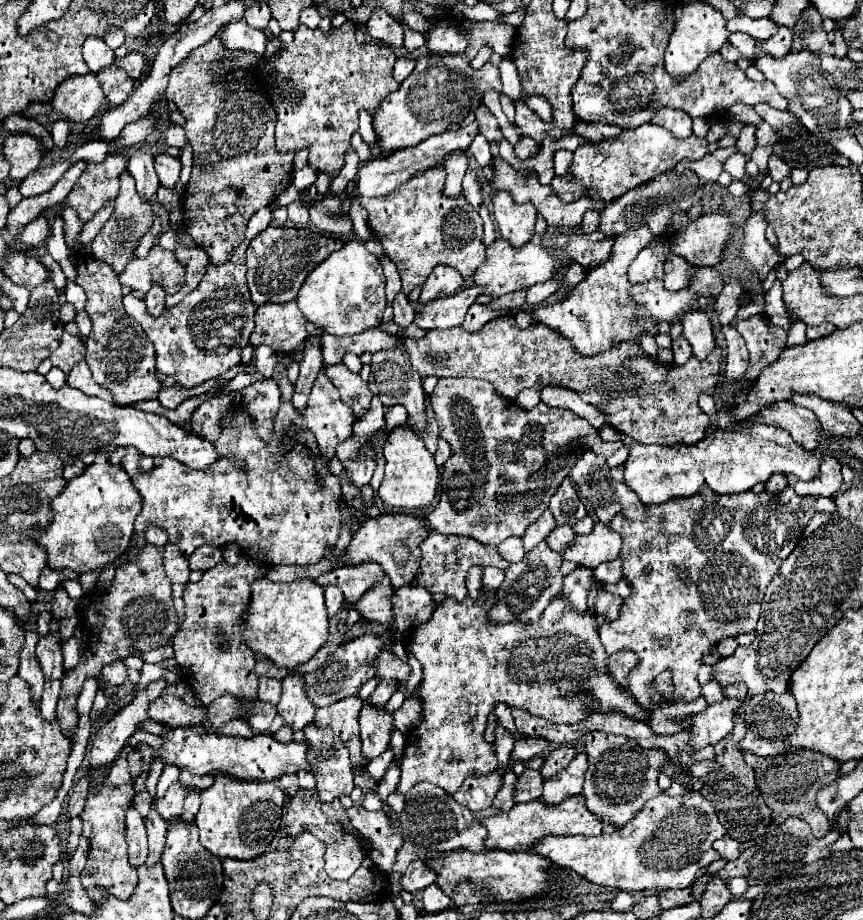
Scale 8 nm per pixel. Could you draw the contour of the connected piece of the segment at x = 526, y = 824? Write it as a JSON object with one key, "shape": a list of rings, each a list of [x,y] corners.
{"shape":[[[582,795],[564,799],[558,805],[540,803],[540,799],[534,799],[528,803],[518,803],[508,813],[500,811],[492,817],[482,819],[482,825],[488,831],[488,835],[484,839],[486,849],[504,849],[510,853],[516,851],[516,847],[518,847],[518,851],[530,851],[546,835],[588,835],[588,837],[594,837],[594,835],[602,835],[608,831],[616,831],[616,827],[612,827],[608,823],[600,823],[600,819],[590,815],[590,811],[584,805]]]}

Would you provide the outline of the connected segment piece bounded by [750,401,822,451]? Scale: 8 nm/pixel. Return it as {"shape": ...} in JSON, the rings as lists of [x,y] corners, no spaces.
{"shape":[[[790,401],[772,403],[770,407],[764,407],[756,415],[752,415],[750,419],[788,431],[792,439],[796,439],[796,443],[800,443],[806,451],[812,451],[816,447],[816,439],[822,429],[820,421],[816,419],[816,415],[812,415],[812,411],[792,405]]]}

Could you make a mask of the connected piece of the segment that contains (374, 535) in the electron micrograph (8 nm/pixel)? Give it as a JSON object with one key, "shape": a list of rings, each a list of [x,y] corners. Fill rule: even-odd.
{"shape":[[[378,515],[374,519],[366,519],[358,531],[352,535],[350,545],[342,551],[342,555],[336,555],[336,547],[326,547],[324,557],[330,559],[332,565],[356,565],[362,561],[376,561],[382,565],[382,569],[386,571],[386,575],[390,578],[391,584],[395,590],[406,587],[412,583],[418,565],[420,565],[420,549],[418,545],[422,543],[424,535],[428,535],[428,527],[422,519],[412,517],[412,515]],[[394,543],[406,543],[410,549],[410,557],[408,563],[398,566],[394,563]]]}

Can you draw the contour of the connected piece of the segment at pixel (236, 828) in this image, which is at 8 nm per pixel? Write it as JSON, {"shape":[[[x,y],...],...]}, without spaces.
{"shape":[[[216,775],[214,785],[200,793],[200,811],[196,815],[196,827],[200,829],[200,843],[216,857],[230,859],[254,859],[262,853],[272,851],[274,837],[280,831],[284,791],[274,781],[240,781],[230,775]]]}

